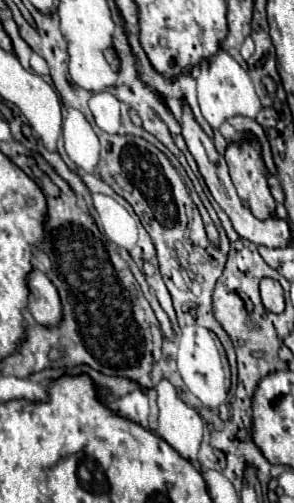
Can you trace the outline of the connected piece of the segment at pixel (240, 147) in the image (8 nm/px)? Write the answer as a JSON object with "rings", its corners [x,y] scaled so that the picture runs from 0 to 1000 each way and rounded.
{"rings":[[[847,274],[820,286],[779,286],[765,302],[786,358],[806,374],[813,394],[847,406],[847,417],[874,437],[935,429],[935,398],[915,382],[908,338],[888,318],[881,286]]]}

